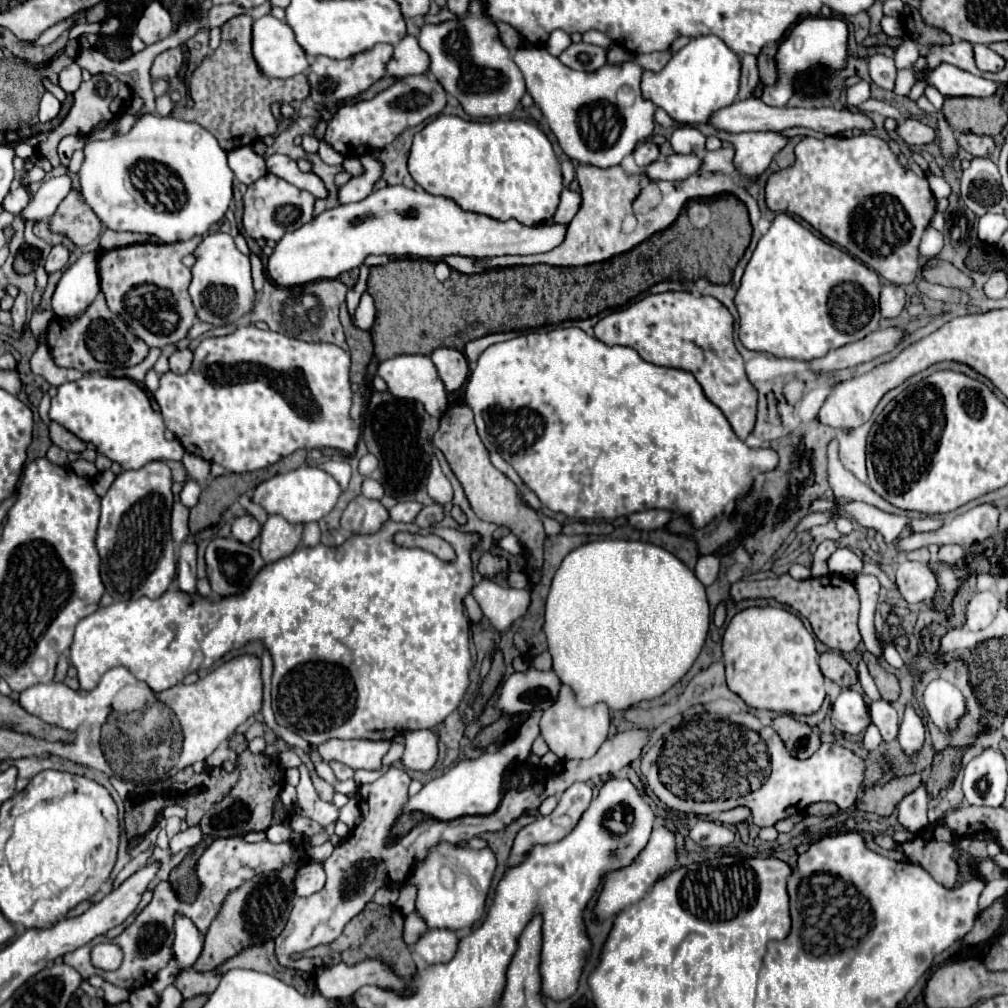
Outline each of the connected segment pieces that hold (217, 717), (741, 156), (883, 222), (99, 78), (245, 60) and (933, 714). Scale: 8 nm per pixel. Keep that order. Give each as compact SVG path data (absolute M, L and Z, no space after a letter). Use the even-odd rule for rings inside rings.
M253 655L235 657L193 685L175 685L163 693L157 693L157 699L173 709L183 729L183 751L175 771L181 771L195 761L205 761L217 747L227 739L235 729L245 723L251 715L261 709L263 703L263 683L261 683L261 661Z
M690 124L703 135L715 135L719 139L727 139L735 147L735 165L739 165L739 173L747 179L757 179L773 161L773 157L787 145L789 137L777 131L761 131L761 133L725 133L717 131L709 124Z
M875 135L857 137L805 137L795 147L795 163L787 169L771 173L765 185L767 207L775 213L799 215L809 225L813 225L823 237L847 249L853 257L863 261L867 267L879 275L891 277L887 281L899 285L899 281L911 281L915 275L915 249L919 247L921 235L935 215L935 197L929 189L925 177L917 177L913 171L905 169L889 145Z
M93 75L89 81L83 81L81 87L73 93L73 105L67 113L67 117L61 121L59 127L55 127L45 143L35 145L35 153L47 157L53 167L59 165L59 155L57 155L57 145L65 135L87 135L99 121L111 121L113 117L117 119L123 111L123 107L131 101L131 91L125 83L121 83L117 77L111 75Z
M243 13L231 17L221 27L221 45L205 57L201 67L197 67L189 79L189 95L195 105L175 107L175 117L205 127L225 151L251 145L265 135L275 135L277 121L271 113L271 103L303 101L309 95L309 81L305 75L295 75L291 79L267 79L259 73L259 67L251 57L251 25L251 15Z
M935 679L927 685L923 693L923 703L929 713L929 719L943 733L955 729L959 717L965 713L965 699L961 691L945 679Z

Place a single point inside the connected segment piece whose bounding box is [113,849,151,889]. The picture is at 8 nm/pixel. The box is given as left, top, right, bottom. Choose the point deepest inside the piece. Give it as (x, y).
(140, 860)

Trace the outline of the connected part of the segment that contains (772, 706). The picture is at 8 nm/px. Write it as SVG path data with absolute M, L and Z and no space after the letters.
M747 607L739 611L723 635L723 661L729 689L749 707L809 715L825 699L813 635L791 611L779 607Z

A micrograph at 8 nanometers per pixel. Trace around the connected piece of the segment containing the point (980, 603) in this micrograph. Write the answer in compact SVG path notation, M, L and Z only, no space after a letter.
M977 591L967 605L965 627L971 631L987 627L999 609L999 599L993 591Z

